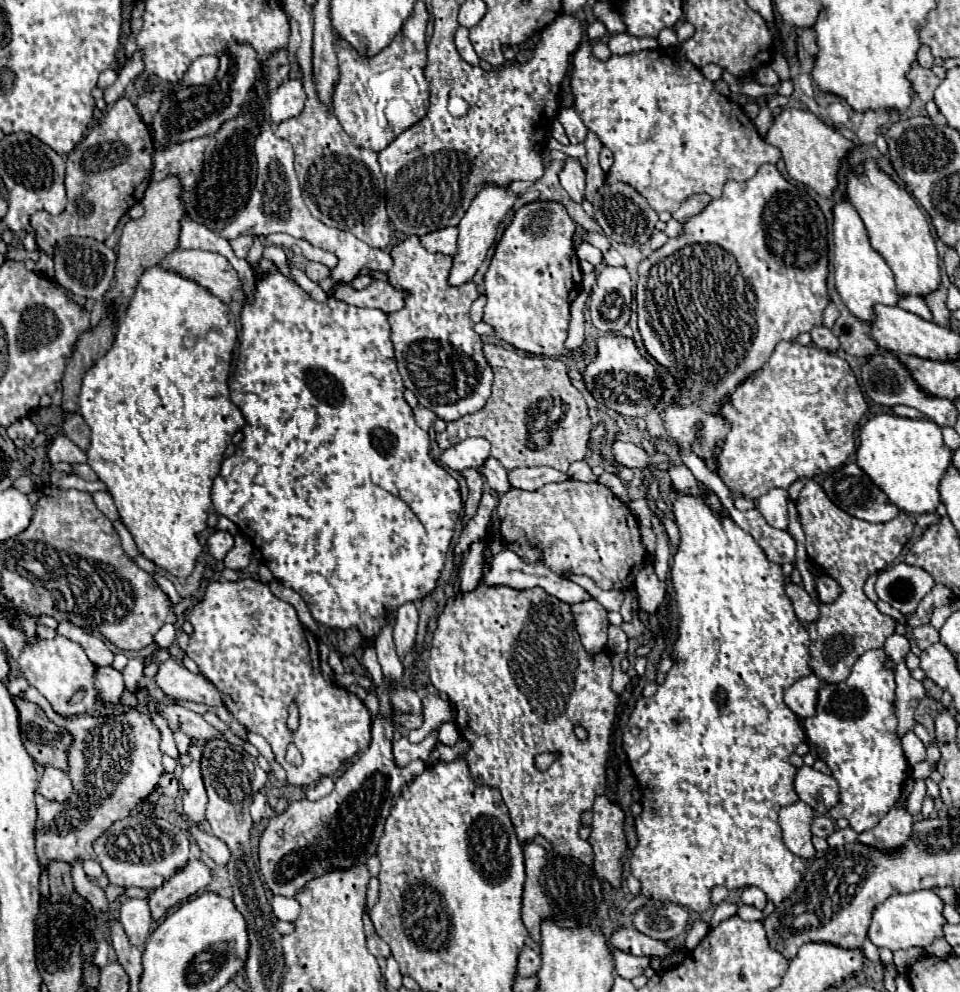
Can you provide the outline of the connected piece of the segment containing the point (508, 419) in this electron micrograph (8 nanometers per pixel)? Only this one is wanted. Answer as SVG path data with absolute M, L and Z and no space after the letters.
M493 343L483 345L483 355L495 375L491 397L481 411L449 421L445 431L437 433L437 445L445 451L467 437L485 437L491 443L491 455L507 471L549 465L567 473L571 463L585 459L591 417L583 395L567 377L567 365L561 359L521 355Z

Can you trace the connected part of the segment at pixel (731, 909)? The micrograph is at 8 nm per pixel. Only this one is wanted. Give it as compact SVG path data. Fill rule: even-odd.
M721 903L721 905L717 905L715 915L713 915L713 919L709 921L709 925L715 927L719 921L723 921L723 919L727 919L727 917L733 917L735 911L737 911L737 903Z

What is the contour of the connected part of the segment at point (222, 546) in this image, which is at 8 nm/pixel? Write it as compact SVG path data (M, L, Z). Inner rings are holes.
M215 531L209 539L207 539L207 549L215 559L223 559L233 547L233 535L227 531Z

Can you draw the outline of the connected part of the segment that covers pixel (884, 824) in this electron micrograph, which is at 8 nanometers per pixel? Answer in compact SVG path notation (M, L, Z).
M907 777L901 793L901 805L895 805L881 821L877 827L871 831L859 833L859 841L877 849L895 849L901 847L909 835L911 835L911 825L913 825L913 815L907 811L907 797L911 793L913 779Z

